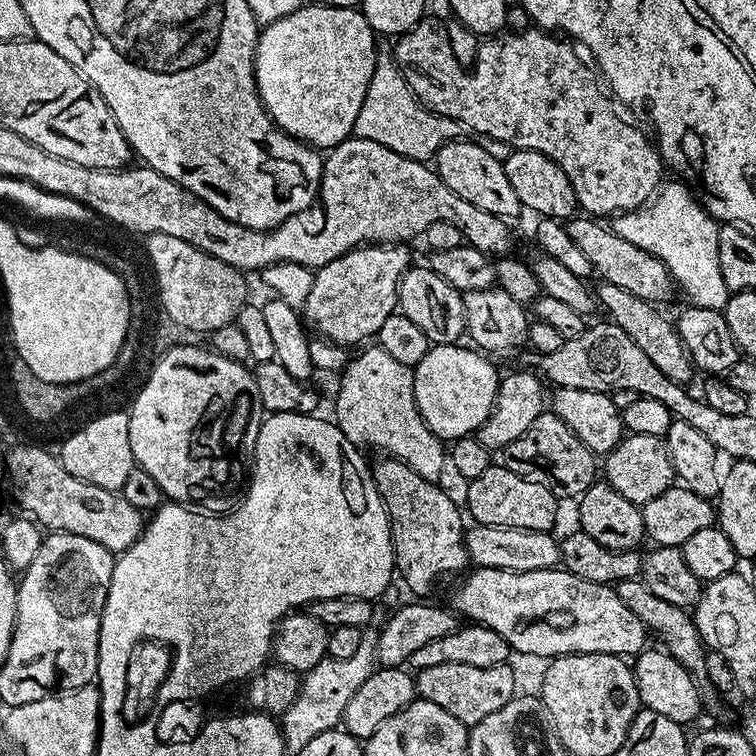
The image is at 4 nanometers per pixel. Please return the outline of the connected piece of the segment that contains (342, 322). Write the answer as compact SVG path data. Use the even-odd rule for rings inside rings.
M403 243L366 244L315 269L312 285L302 307L307 327L313 333L316 331L317 337L339 346L363 345L371 341L382 322L386 322L386 318L397 311L396 295L400 280L410 267L408 252L404 248L407 247Z

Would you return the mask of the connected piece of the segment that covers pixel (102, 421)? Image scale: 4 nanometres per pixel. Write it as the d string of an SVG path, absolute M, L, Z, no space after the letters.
M104 412L84 424L61 448L58 448L60 465L74 478L82 478L82 482L90 482L94 486L102 486L102 490L120 492L126 486L126 478L134 466L130 450L130 426L128 413Z

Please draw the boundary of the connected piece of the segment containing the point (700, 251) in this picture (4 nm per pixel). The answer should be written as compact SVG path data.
M672 178L672 181L661 183L656 195L633 212L621 212L611 221L610 227L618 234L618 238L626 238L626 242L634 242L634 246L642 246L646 254L654 254L670 270L675 287L688 295L687 303L697 308L723 312L730 295L726 282L722 279L722 269L718 266L718 230L720 224L700 205L697 193L687 183Z

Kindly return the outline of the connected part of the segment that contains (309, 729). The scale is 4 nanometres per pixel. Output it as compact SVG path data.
M361 639L358 654L350 658L325 658L318 662L309 672L303 673L298 698L284 711L282 717L282 731L287 751L299 754L302 746L307 746L318 734L328 732L343 721L346 702L354 696L358 686L370 678L370 674L377 667L376 646L371 639Z

